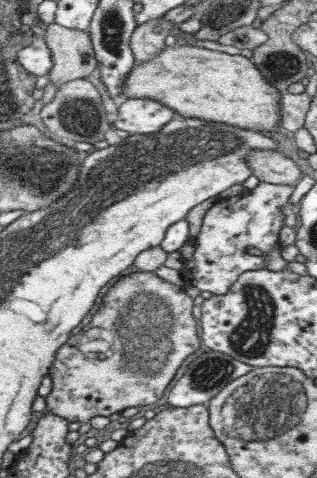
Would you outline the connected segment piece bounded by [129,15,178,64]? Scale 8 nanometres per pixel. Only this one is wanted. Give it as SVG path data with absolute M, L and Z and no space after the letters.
M163 15L137 25L129 42L135 63L141 64L156 57L164 49L164 40L172 34L175 25L178 24L164 19Z

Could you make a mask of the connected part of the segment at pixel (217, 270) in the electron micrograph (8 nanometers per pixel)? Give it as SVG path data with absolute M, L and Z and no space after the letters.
M261 182L252 190L210 207L194 239L192 262L185 262L181 270L185 282L201 291L222 295L230 290L243 272L266 268L263 254L268 254L280 244L280 230L285 225L282 210L292 208L290 197L294 190L291 185Z

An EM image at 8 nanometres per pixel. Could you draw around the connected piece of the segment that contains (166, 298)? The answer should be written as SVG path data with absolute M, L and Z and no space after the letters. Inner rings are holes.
M138 271L121 277L109 288L97 313L89 318L88 323L84 323L82 334L76 334L57 350L48 372L52 376L52 390L45 397L45 410L69 422L88 423L94 417L109 417L132 406L140 408L158 402L168 388L168 383L176 376L180 364L200 348L201 340L196 327L198 324L192 308L194 299L186 293L183 286L164 281L155 272ZM112 322L114 330L110 330L106 336L98 334L100 330L96 328L110 328ZM96 348L102 356L84 358L83 354L94 354Z

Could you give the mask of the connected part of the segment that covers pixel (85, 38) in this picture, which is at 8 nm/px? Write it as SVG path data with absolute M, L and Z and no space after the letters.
M55 22L46 26L41 33L48 43L54 67L50 83L60 87L72 80L86 79L98 67L88 30L69 29Z

